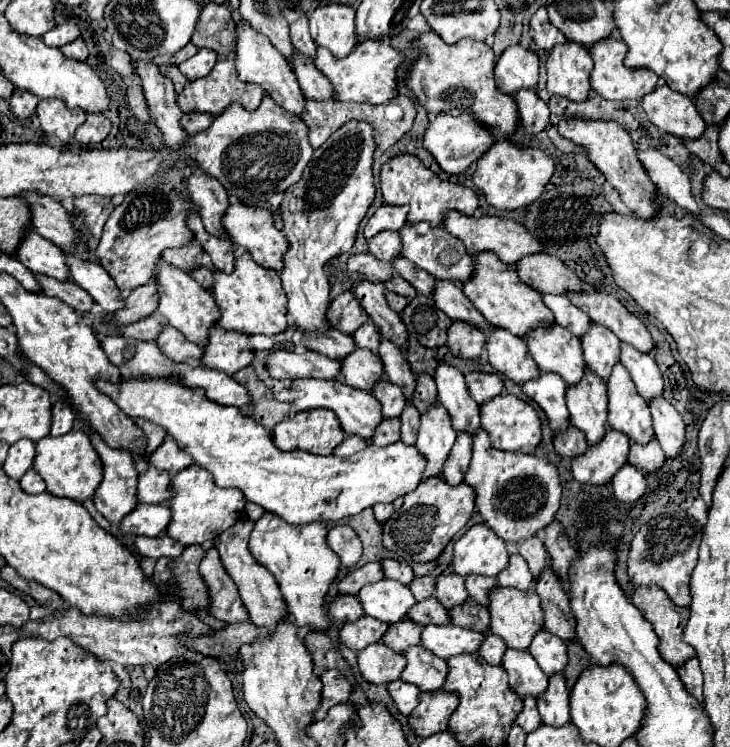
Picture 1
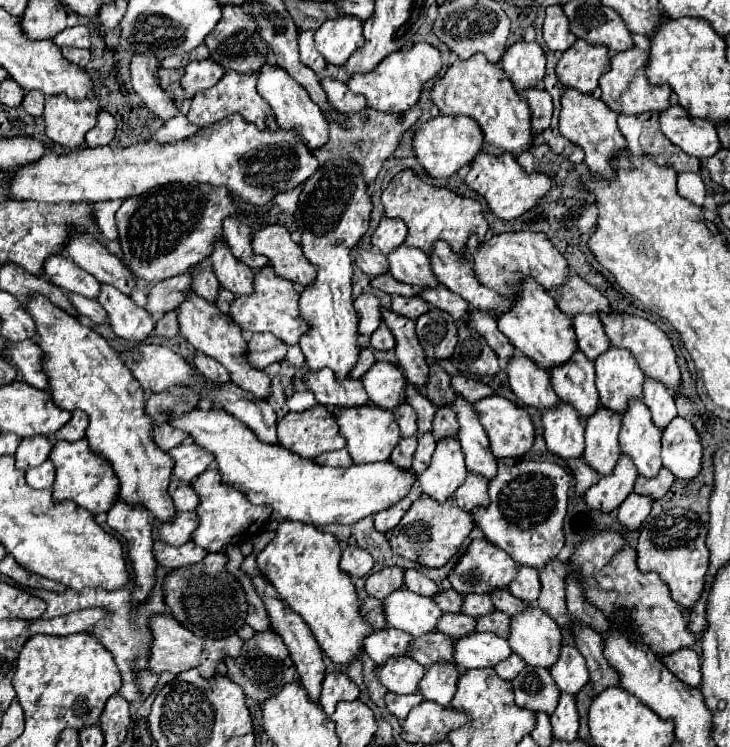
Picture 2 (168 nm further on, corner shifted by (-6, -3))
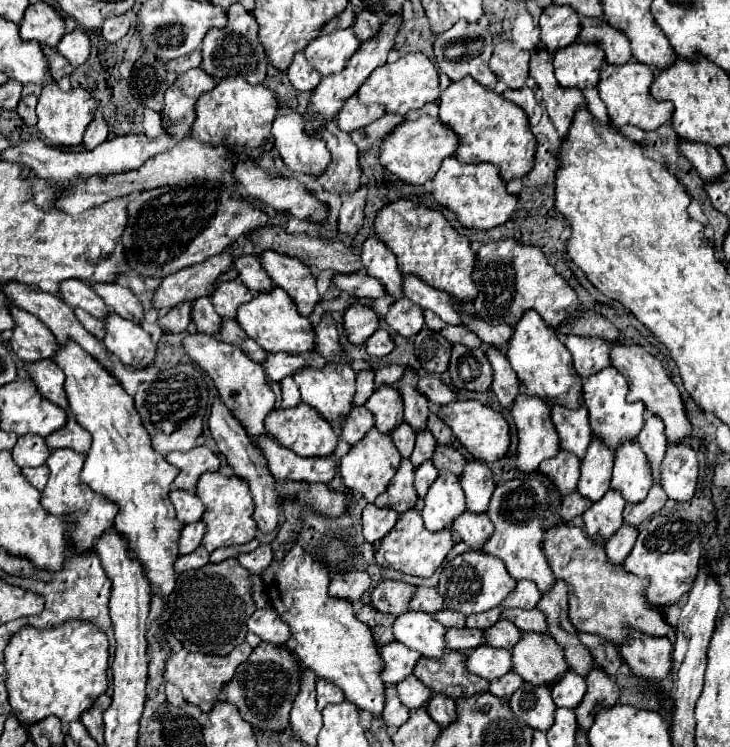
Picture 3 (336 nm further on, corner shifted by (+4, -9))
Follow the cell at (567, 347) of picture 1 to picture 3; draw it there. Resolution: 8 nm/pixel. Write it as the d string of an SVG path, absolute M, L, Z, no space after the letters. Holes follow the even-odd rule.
M554 405L552 421L554 421L558 437L560 437L560 447L568 449L582 461L584 453L592 441L592 431L588 425L588 411L584 407L572 411L572 409Z

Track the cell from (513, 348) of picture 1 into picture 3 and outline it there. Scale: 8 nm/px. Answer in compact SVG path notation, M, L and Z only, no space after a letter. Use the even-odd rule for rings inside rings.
M518 395L516 403L512 407L512 417L514 417L516 431L518 431L516 469L522 471L522 473L536 473L542 461L556 457L556 453L560 451L560 441L558 441L558 433L556 433L556 429L552 425L552 419L550 419L550 409L538 397Z

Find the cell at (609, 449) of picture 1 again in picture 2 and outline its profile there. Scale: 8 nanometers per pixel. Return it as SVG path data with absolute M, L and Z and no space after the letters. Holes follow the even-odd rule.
M620 455L614 471L610 475L602 475L600 481L584 493L586 503L592 509L600 509L604 513L614 511L634 489L636 475L636 467L630 463L630 459L626 459L626 455Z

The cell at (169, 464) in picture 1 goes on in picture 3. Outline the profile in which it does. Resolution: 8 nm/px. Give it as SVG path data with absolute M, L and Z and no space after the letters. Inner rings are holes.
M206 445L194 447L192 451L186 451L186 453L180 453L180 451L168 453L166 461L180 469L180 475L174 479L172 489L186 489L186 491L194 489L202 473L220 469L218 453L214 453Z

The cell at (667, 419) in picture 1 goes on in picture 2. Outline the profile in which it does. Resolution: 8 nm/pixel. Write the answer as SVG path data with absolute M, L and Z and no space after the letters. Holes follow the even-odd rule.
M676 417L662 431L662 463L678 479L694 479L700 471L702 445L696 429L684 417Z

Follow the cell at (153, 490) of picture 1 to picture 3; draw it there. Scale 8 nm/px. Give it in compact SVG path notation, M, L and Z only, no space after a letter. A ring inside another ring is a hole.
M172 491L170 493L170 501L176 509L176 517L182 523L192 523L192 521L200 521L204 515L204 503L196 497L194 491Z

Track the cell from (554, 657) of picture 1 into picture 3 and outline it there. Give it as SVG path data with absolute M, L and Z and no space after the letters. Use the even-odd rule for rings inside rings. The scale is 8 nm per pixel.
M568 671L560 681L556 681L552 685L552 699L556 703L556 707L568 707L568 709L576 709L576 705L580 705L584 693L586 693L586 681L574 673Z

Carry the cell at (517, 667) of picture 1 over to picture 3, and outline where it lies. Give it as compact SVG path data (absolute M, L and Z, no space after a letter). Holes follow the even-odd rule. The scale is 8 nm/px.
M524 683L512 697L510 697L510 709L526 721L532 729L548 731L554 721L554 711L556 705L548 693L546 685L530 685Z

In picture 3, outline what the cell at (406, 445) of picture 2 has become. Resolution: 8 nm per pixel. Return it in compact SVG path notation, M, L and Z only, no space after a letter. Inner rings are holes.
M404 459L396 477L388 485L388 503L392 509L396 509L400 515L412 509L418 501L416 489L414 489L414 467L410 459Z

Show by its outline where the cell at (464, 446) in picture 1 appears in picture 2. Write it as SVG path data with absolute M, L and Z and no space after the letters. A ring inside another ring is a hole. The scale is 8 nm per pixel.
M466 473L464 483L458 487L458 491L454 493L454 499L460 507L464 507L466 511L474 511L480 505L488 505L488 479L482 475L474 475L474 473Z

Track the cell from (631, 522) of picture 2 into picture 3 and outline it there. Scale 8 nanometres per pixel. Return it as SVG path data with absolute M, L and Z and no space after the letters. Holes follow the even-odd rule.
M624 523L620 531L616 531L616 535L604 545L608 561L612 561L612 565L622 565L636 543L636 537L638 537L638 529Z

